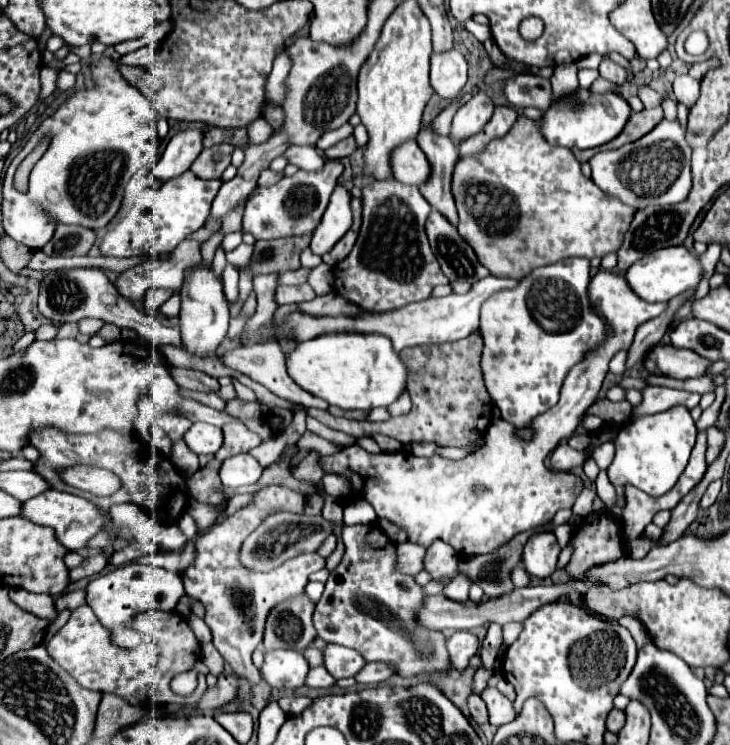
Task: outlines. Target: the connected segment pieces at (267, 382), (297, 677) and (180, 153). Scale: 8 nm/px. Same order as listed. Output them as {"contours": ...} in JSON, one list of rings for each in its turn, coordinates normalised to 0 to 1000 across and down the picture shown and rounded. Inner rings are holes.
{"contours":[[[[378,458],[359,460],[359,463],[348,463],[348,466],[326,466],[326,468],[315,471],[315,474],[310,474],[310,477],[304,479],[304,485],[307,485],[307,490],[312,490],[312,493],[318,493],[318,495],[334,501],[334,503],[340,503],[342,509],[353,511],[356,517],[367,519],[373,528],[378,528],[378,530],[386,533],[386,536],[403,538],[403,541],[416,544],[416,546],[449,549],[449,541],[447,541],[444,536],[430,533],[427,528],[416,525],[414,519],[408,519],[408,517],[397,509],[397,503],[395,503],[395,498],[392,498],[392,479],[389,479],[386,468],[384,468],[384,463],[381,463]]],[[[367,874],[359,893],[359,909],[378,925],[405,925],[419,917],[425,893],[408,874]]],[[[255,173],[241,179],[222,211],[214,216],[208,232],[219,246],[227,246],[244,235],[249,235],[252,230],[260,227],[260,221],[266,219],[266,213],[274,208],[277,203],[277,176],[271,173]]]]}

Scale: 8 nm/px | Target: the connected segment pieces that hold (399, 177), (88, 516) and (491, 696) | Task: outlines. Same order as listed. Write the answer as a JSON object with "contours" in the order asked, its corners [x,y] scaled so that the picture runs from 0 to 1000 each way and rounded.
{"contours":[[[[559,189],[537,205],[537,230],[542,243],[575,251],[589,240],[592,224],[581,203],[570,195],[570,189]]],[[[68,656],[68,659],[60,659],[58,664],[52,667],[44,667],[41,672],[30,675],[30,691],[38,694],[41,699],[52,702],[52,705],[63,705],[63,707],[71,707],[77,713],[77,721],[79,726],[96,737],[96,740],[110,740],[121,732],[121,726],[137,715],[151,691],[145,686],[140,686],[137,681],[132,681],[126,672],[118,672],[115,667],[107,667],[107,664],[99,664],[99,662],[88,662],[88,659],[77,659],[77,656]]],[[[679,922],[663,925],[658,936],[660,936],[660,938],[666,941],[666,946],[668,946],[668,960],[671,960],[671,973],[674,973],[674,976],[685,976],[685,973],[690,973],[690,970],[704,968],[704,962],[707,962],[704,944],[701,944],[693,933],[688,933]]]]}

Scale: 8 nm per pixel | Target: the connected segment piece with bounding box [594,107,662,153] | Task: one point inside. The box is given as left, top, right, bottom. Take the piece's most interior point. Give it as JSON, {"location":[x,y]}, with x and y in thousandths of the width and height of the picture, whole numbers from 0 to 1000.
{"location":[875,166]}

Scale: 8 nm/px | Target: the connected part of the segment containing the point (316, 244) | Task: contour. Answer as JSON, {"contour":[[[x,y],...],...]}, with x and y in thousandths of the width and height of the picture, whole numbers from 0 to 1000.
{"contour":[[[463,246],[452,264],[452,275],[447,286],[427,315],[425,337],[433,342],[449,340],[468,321],[468,315],[479,307],[479,302],[482,302],[479,259]]]}

